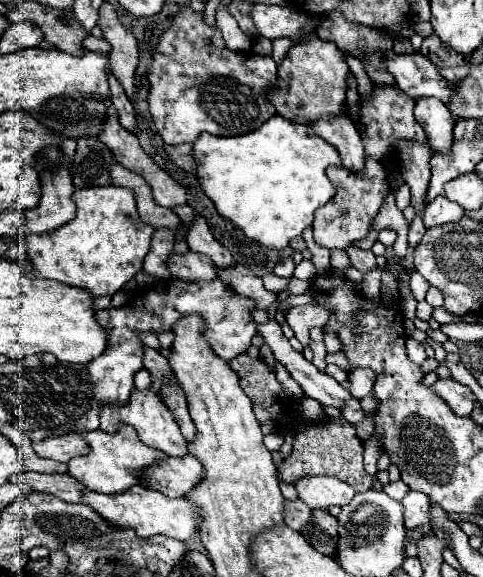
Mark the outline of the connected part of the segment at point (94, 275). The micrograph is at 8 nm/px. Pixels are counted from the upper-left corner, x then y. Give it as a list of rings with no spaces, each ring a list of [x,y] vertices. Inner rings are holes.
[[[109,185],[109,187],[87,187],[87,189],[79,189],[79,191],[73,193],[73,201],[77,205],[77,215],[67,225],[61,225],[55,231],[39,233],[39,235],[19,233],[18,260],[26,261],[29,259],[29,265],[31,265],[29,273],[35,277],[55,279],[59,283],[85,289],[93,297],[113,295],[127,281],[131,281],[135,277],[135,273],[141,271],[143,257],[149,253],[153,227],[149,227],[147,223],[141,223],[141,219],[137,217],[135,201],[133,201],[133,191],[131,189],[125,189],[125,187],[113,187],[113,185]]]

